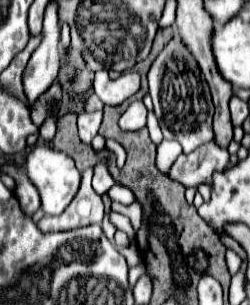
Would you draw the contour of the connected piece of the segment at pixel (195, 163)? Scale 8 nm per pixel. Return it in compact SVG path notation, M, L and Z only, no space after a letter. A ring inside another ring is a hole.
M209 141L189 155L179 155L167 175L183 187L197 187L201 183L211 183L211 175L227 169L227 165L227 149L221 149L215 141Z

